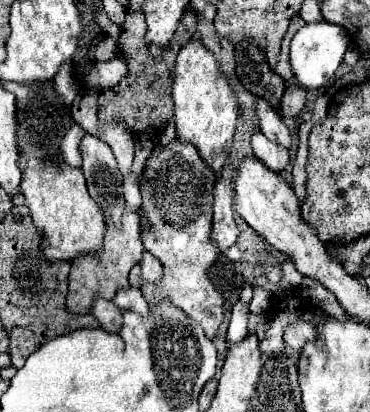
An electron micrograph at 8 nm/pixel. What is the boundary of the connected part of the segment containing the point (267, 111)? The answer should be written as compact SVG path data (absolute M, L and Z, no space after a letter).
M263 98L257 100L257 114L259 114L259 122L261 122L261 132L263 132L269 140L273 140L273 142L285 146L287 150L291 150L293 138L291 138L291 134L289 134L289 128L285 126L281 114L275 112Z

